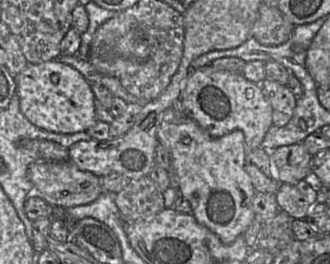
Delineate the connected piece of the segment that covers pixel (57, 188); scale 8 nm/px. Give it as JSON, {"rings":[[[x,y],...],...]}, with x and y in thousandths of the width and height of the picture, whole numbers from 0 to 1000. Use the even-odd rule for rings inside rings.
{"rings":[[[112,606],[85,636],[85,670],[103,701],[103,731],[118,735],[167,792],[270,773],[312,727],[306,670],[279,652],[248,648],[215,610],[161,614]]]}

